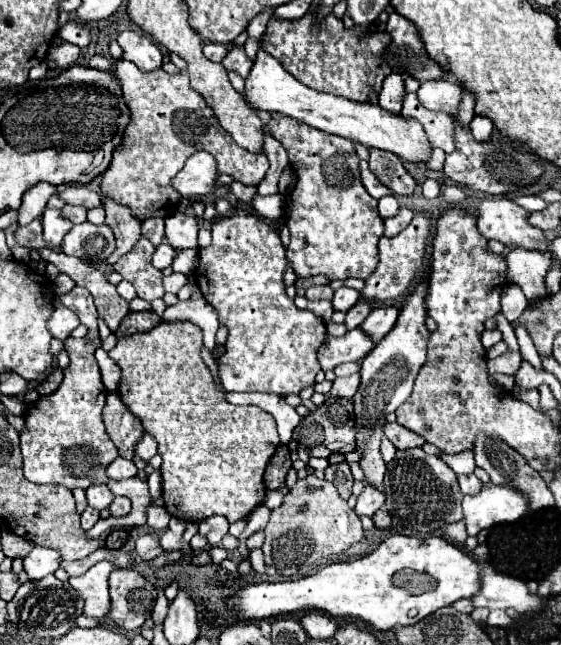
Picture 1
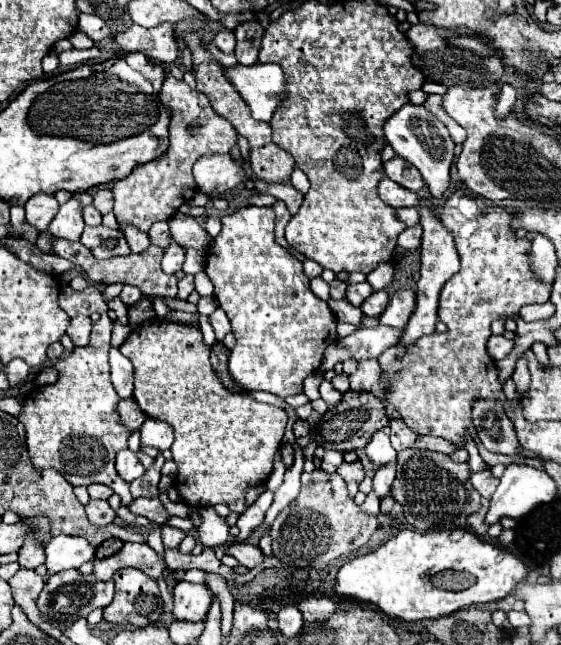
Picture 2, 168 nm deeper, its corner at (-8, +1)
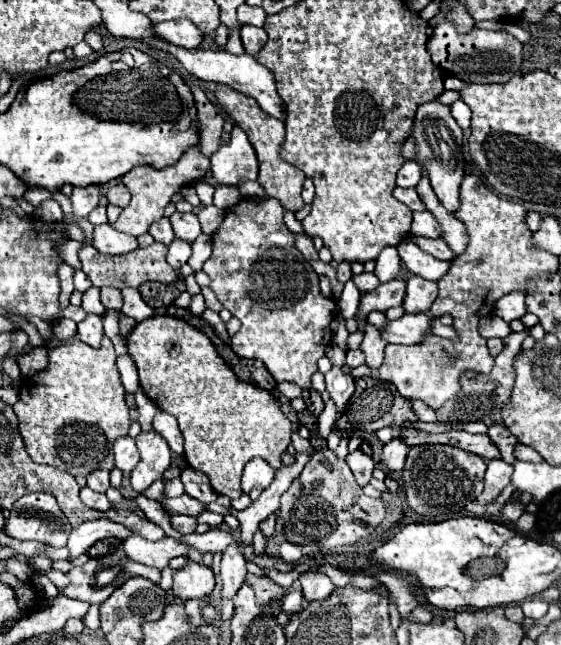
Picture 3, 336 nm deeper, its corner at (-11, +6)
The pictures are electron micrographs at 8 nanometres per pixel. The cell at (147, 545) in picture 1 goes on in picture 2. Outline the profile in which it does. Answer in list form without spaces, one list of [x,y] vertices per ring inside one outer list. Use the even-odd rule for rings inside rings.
[[[163,525],[161,527],[161,537],[163,537],[163,545],[165,547],[179,547],[179,543],[183,541],[187,533],[177,529],[177,527],[171,527],[171,525]]]

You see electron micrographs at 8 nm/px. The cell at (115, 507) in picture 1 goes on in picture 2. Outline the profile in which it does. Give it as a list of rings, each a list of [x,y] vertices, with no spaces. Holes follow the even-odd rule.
[[[151,497],[151,499],[135,499],[129,509],[135,513],[135,515],[143,515],[147,517],[149,521],[157,523],[157,525],[163,525],[171,515],[169,511],[163,507],[163,503],[159,501],[159,497]]]

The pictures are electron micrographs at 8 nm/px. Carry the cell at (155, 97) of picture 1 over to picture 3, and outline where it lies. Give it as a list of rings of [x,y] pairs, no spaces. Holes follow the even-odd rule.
[[[200,144],[196,146],[190,146],[182,158],[172,164],[172,166],[166,166],[166,168],[154,168],[154,166],[138,166],[138,168],[132,168],[128,174],[122,176],[122,182],[124,186],[130,190],[132,194],[132,200],[126,208],[122,208],[122,214],[118,216],[118,220],[112,224],[116,230],[120,232],[126,232],[126,234],[132,234],[132,236],[140,236],[140,234],[146,234],[148,228],[162,220],[164,218],[164,210],[166,206],[170,204],[170,198],[184,186],[192,184],[192,182],[198,182],[206,176],[210,168],[210,158],[202,154],[200,150]]]

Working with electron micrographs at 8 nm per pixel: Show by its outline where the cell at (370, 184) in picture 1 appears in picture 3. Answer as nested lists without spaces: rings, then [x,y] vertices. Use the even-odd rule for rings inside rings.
[[[396,186],[394,192],[392,192],[392,196],[394,196],[396,200],[404,202],[410,210],[424,210],[424,204],[422,204],[422,200],[418,198],[416,188],[400,188],[400,186]]]

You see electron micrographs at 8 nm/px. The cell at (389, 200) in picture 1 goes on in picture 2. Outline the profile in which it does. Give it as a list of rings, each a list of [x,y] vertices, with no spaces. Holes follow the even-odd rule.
[[[405,207],[405,209],[397,209],[399,219],[409,227],[409,225],[419,225],[419,211],[415,207]]]

